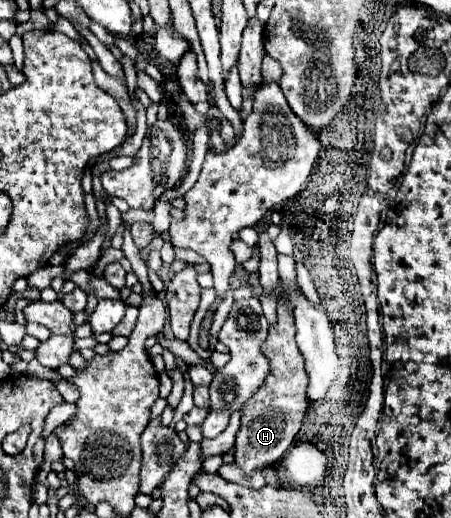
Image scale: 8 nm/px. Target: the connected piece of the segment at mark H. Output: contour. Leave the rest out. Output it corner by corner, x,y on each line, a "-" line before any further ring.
278,300
278,322
268,328
268,336
262,344
262,354
268,358
270,372
262,386
254,392
250,402
242,406
242,420
240,430
236,434
236,464
246,472
252,474
254,470
262,470
274,464
294,442
306,408
306,370
302,352
294,340
294,316
286,300

